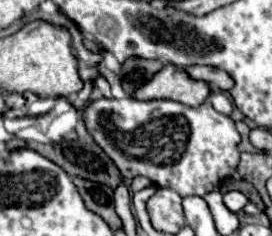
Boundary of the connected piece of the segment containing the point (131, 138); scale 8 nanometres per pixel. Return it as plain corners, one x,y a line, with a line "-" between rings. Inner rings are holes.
98,97
84,109
82,115
88,131
92,133
94,141
106,151
106,155
114,161
126,181
134,179
136,175
144,175
160,187
170,187
180,197
188,195
206,195
212,189
218,189
220,183
234,175
236,165
240,163
240,133
236,131
234,121
228,115
214,111
212,103
206,101
198,107
190,107
170,99
152,99
140,101
134,97
124,99
108,99

